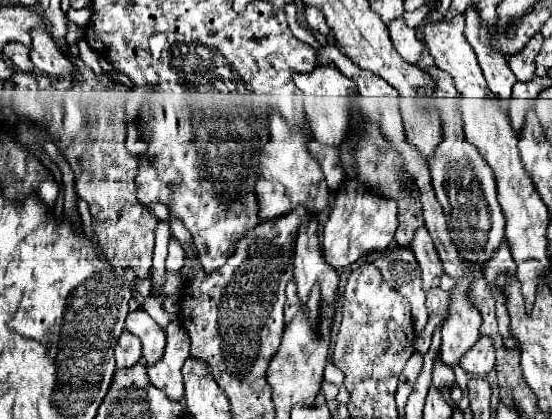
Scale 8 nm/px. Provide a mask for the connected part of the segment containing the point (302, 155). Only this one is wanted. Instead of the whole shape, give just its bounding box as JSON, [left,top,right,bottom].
[254,114,328,222]

